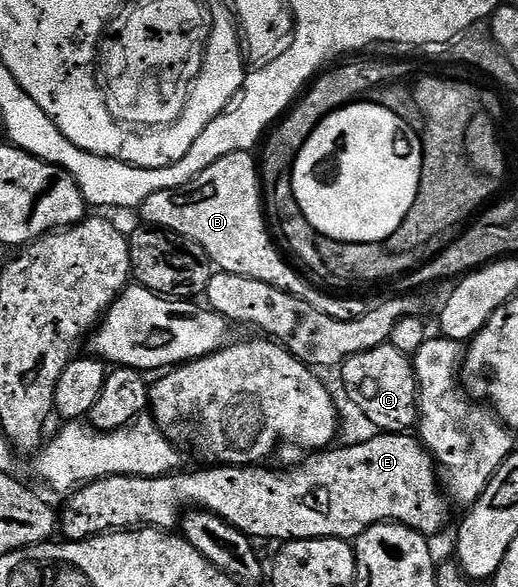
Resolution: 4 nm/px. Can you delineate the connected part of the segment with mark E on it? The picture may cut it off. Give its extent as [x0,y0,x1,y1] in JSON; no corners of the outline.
[57,433,452,541]

